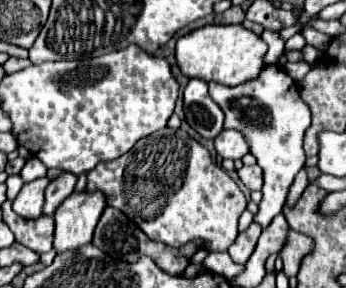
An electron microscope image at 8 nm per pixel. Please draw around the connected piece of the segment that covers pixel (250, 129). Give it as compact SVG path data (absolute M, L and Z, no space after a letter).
M266 64L264 70L260 70L260 78L252 78L240 86L222 86L216 82L208 86L210 86L210 98L218 102L218 106L224 110L226 116L224 128L240 130L240 134L244 134L250 146L250 154L258 160L260 168L264 170L264 186L262 186L264 198L260 202L260 212L254 218L260 226L268 226L270 220L282 212L288 188L294 176L304 166L306 156L302 150L302 136L310 126L312 112L308 110L308 104L300 98L296 82L276 64Z

